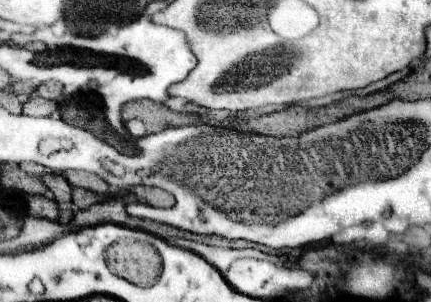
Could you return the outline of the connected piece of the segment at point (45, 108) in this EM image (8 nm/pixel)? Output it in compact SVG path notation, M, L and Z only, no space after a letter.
M33 97L23 105L23 113L27 115L53 115L57 111L59 111L59 103L43 97Z

